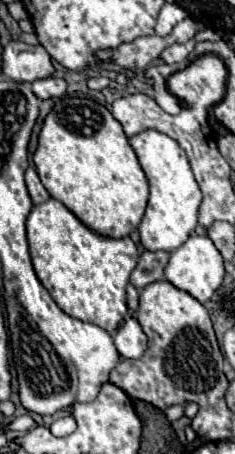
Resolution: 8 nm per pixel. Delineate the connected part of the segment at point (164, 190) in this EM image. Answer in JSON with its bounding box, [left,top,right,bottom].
[130,130,202,252]

